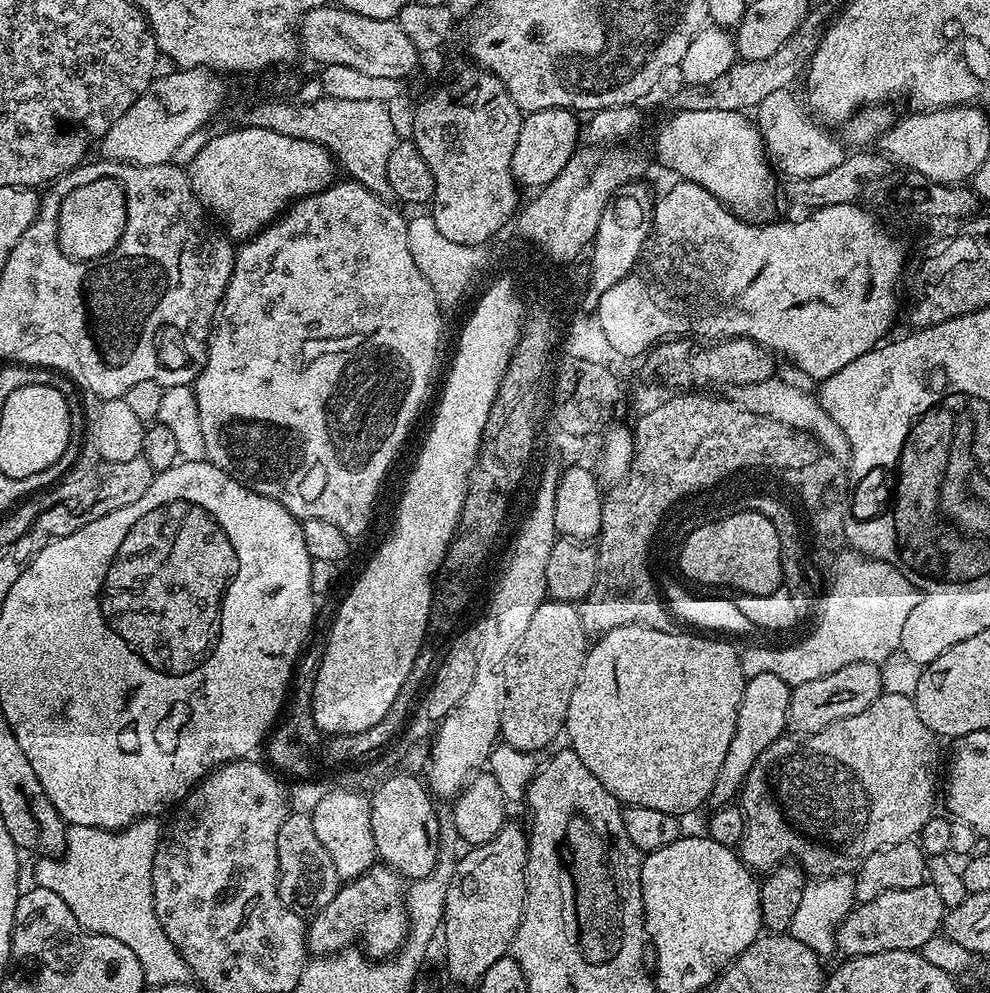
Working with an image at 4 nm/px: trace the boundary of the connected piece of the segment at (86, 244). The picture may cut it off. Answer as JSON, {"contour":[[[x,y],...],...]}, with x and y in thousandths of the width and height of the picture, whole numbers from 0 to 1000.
{"contour":[[[112,178],[70,190],[58,210],[58,242],[61,251],[75,262],[100,262],[122,242],[129,225],[127,197],[122,184]]]}

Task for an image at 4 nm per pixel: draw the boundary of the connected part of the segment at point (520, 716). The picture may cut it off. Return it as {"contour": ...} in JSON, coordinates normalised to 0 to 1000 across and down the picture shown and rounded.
{"contour":[[[554,602],[543,610],[543,614],[539,614],[531,630],[531,638],[527,638],[523,651],[511,667],[507,723],[505,724],[505,739],[508,748],[519,751],[519,755],[545,759],[545,756],[565,737],[567,740],[571,736],[570,728],[576,711],[576,699],[580,699],[580,691],[584,691],[584,679],[588,679],[588,671],[594,662],[595,652],[596,641],[588,630],[586,614],[582,608],[573,608],[567,604]]]}

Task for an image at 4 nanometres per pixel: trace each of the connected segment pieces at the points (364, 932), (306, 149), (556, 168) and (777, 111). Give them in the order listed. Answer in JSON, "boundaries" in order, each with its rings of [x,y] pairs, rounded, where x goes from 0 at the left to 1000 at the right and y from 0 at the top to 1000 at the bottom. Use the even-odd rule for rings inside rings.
{"boundaries":[[[[377,872],[362,884],[344,889],[337,908],[314,923],[311,958],[316,964],[346,959],[356,947],[365,947],[367,958],[376,965],[392,965],[403,959],[412,943],[412,918],[408,914],[405,883],[391,872]]],[[[243,127],[239,133],[226,133],[223,137],[208,142],[199,151],[198,158],[188,165],[188,174],[207,213],[222,221],[221,229],[235,243],[245,244],[267,233],[296,203],[324,193],[335,185],[339,169],[341,173],[340,162],[326,145],[293,139],[289,135],[268,129]]],[[[557,109],[534,113],[526,120],[523,147],[519,147],[517,160],[517,177],[522,186],[530,190],[549,190],[554,184],[567,175],[568,169],[584,152],[582,140],[587,140],[588,125],[585,125],[583,114],[574,109]],[[530,185],[530,186],[529,186]]],[[[794,89],[781,91],[775,99],[770,99],[770,103],[762,110],[762,121],[772,138],[777,162],[787,172],[789,169],[794,175],[793,178],[801,181],[827,179],[828,176],[842,171],[842,167],[851,167],[855,153],[844,146],[844,141],[836,134],[839,132],[835,128],[829,127],[819,116],[814,115],[810,105],[808,110],[807,103],[800,95]]]]}

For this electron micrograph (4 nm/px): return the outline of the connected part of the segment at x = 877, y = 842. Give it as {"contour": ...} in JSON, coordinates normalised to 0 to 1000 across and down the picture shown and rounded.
{"contour":[[[893,697],[883,708],[875,711],[875,715],[859,719],[859,723],[846,723],[846,727],[838,727],[838,731],[834,731],[834,735],[826,735],[826,739],[807,743],[800,739],[789,741],[778,751],[774,751],[770,759],[766,759],[766,767],[758,771],[758,779],[754,779],[751,790],[747,791],[745,813],[752,819],[752,842],[745,851],[747,865],[761,879],[776,880],[797,864],[803,864],[817,883],[831,884],[847,882],[849,879],[864,879],[869,869],[879,864],[879,860],[928,843],[931,832],[935,832],[935,828],[943,820],[941,809],[945,806],[945,776],[949,773],[949,749],[951,746],[937,734],[935,727],[927,723],[924,704],[899,697]]]}

